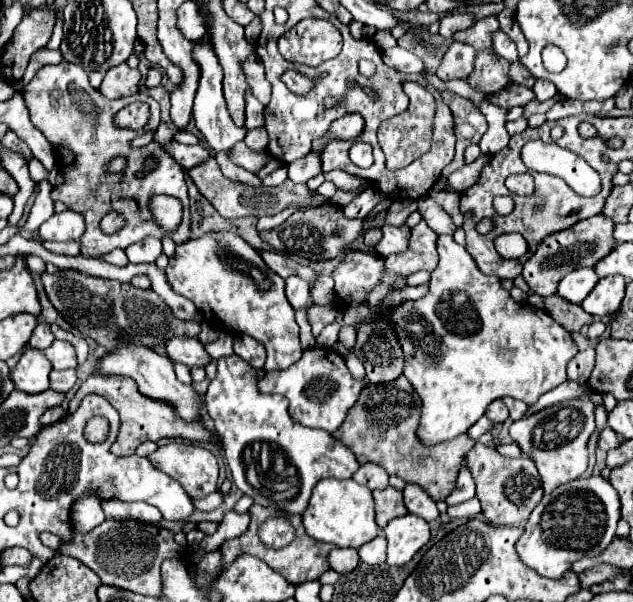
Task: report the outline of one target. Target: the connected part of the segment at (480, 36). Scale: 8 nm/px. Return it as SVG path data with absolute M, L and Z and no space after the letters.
M488 16L484 20L478 20L472 28L468 30L460 30L452 36L454 42L462 42L462 44L470 44L476 50L492 50L492 32L496 32L500 28L498 18L496 16Z

